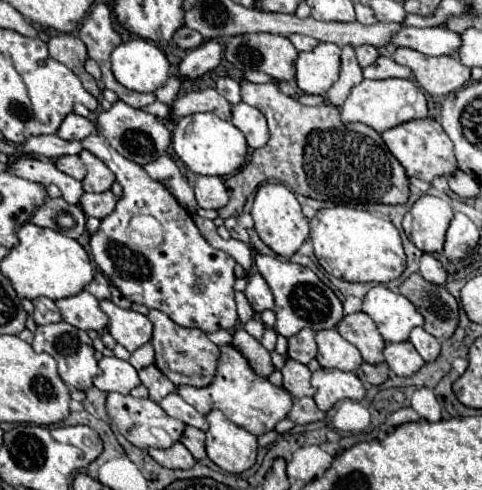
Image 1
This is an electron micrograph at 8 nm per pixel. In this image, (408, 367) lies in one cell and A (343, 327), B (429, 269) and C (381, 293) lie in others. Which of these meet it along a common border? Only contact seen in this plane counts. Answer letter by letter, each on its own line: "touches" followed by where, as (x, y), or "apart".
A: touches (383, 353)
B: apart
C: touches (397, 342)

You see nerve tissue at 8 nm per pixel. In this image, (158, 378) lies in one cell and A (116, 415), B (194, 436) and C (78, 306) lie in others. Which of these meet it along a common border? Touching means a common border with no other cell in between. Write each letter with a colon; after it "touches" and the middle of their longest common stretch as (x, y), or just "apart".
A: touches (152, 400)
B: apart
C: apart

